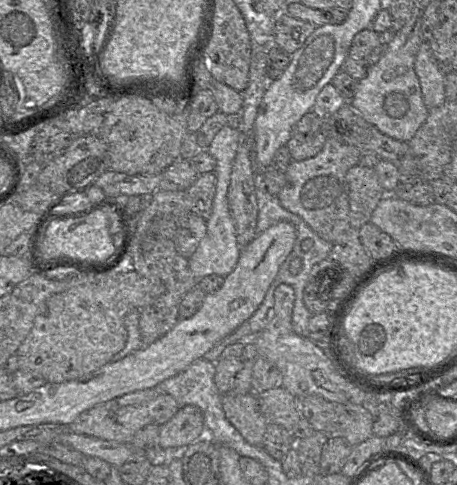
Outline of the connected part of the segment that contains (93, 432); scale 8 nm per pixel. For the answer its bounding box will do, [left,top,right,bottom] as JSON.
[68,389,157,444]

